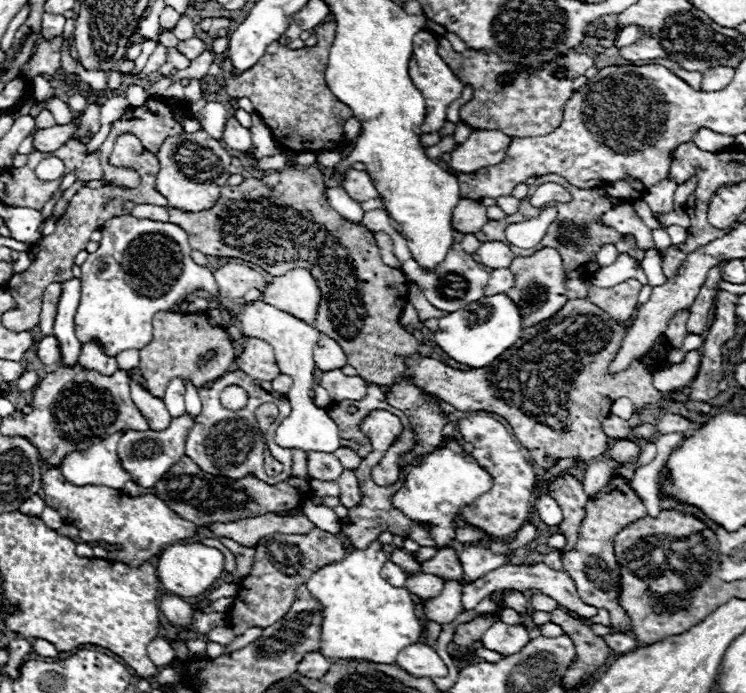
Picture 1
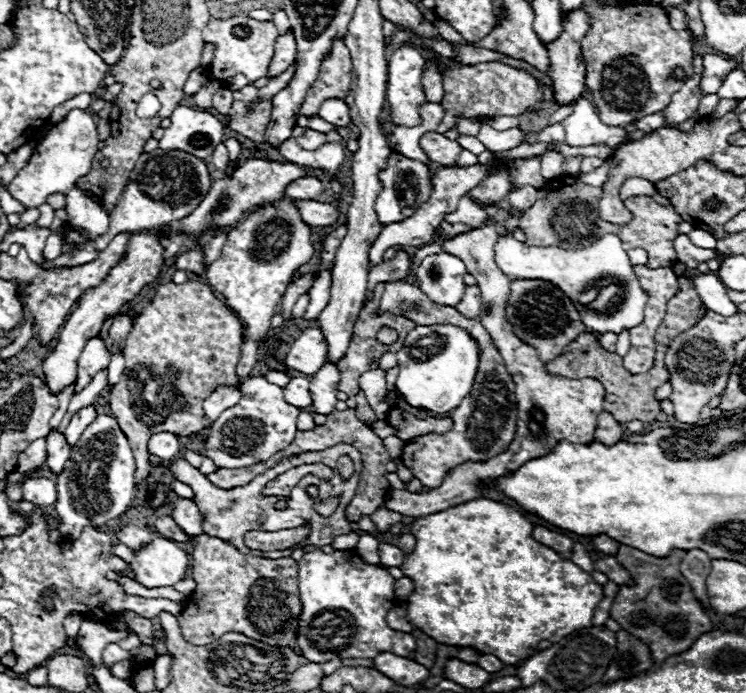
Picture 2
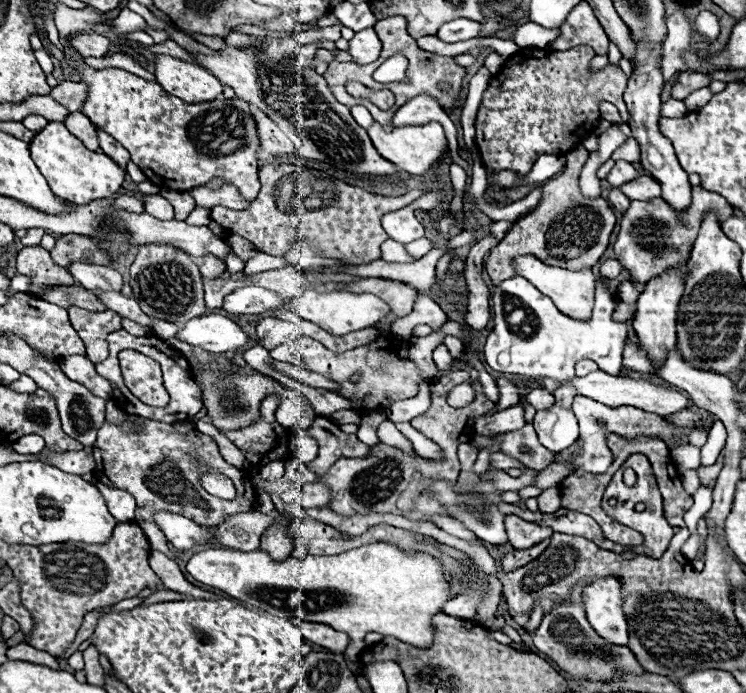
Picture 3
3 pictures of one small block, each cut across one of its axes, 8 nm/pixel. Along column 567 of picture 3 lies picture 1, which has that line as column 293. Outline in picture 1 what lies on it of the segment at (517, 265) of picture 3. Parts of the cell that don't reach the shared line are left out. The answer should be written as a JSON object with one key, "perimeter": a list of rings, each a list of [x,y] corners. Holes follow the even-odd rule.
{"perimeter":[[[296,268],[288,270],[282,276],[276,276],[262,290],[262,300],[284,312],[292,312],[292,316],[300,316],[300,320],[308,320],[308,324],[312,324],[320,302],[320,290],[308,270]]]}

